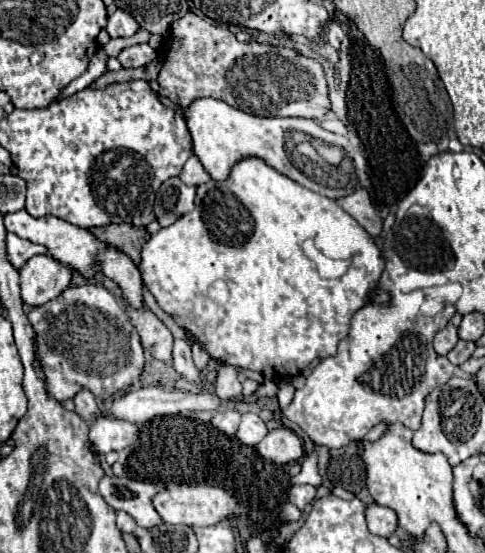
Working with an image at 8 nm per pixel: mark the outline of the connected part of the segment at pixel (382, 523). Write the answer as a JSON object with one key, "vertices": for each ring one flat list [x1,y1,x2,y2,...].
{"vertices":[[379,503,367,505,365,519,367,519,369,531,375,535,381,535,381,537,389,537,397,529,397,513]]}

